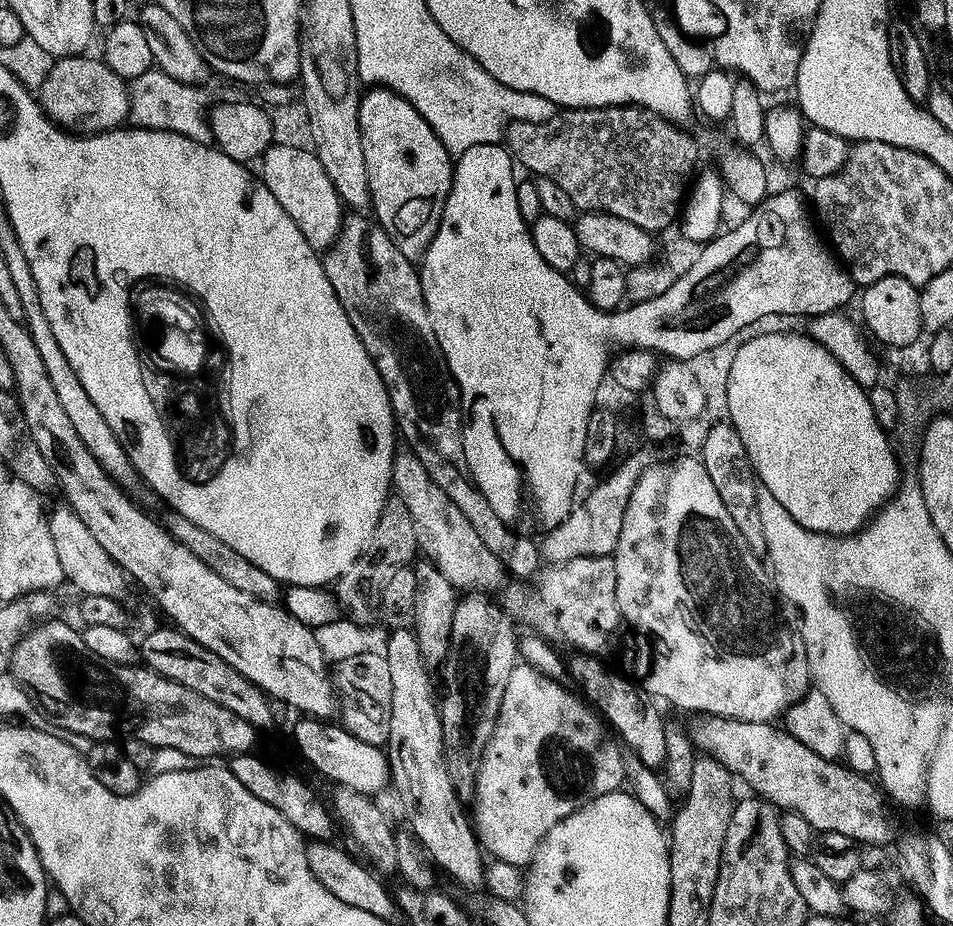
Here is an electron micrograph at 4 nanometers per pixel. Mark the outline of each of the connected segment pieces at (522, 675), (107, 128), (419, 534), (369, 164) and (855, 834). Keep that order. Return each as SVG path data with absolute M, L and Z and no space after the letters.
M520 662L510 674L494 734L476 771L474 827L483 851L502 862L517 866L531 864L538 846L555 824L594 798L617 791L625 783L623 756L621 745L610 735L605 721L571 687Z
M91 55L65 56L57 59L52 65L50 74L46 74L46 82L38 89L38 103L45 115L53 124L64 129L69 134L95 136L97 132L111 132L121 127L128 120L129 85L103 59L91 60Z
M397 455L395 457L393 466L392 466L392 479L391 483L394 485L394 492L400 495L399 503L403 505L405 509L408 511L408 516L412 519L413 528L414 528L414 538L417 539L417 546L421 553L425 552L427 563L433 564L435 568L446 578L446 582L450 582L452 587L457 590L463 590L465 593L472 594L475 593L477 590L482 590L478 588L496 588L499 586L500 583L503 582L504 576L506 577L506 569L504 565L498 562L498 558L494 558L494 554L490 554L490 550L486 550L486 546L482 542L482 538L478 538L478 533L475 532L474 526L470 526L470 522L466 518L466 514L462 514L462 510L458 510L458 506L454 506L454 502L450 502L450 498L446 495L443 490L440 489L440 486L436 484L432 480L431 471L426 467L424 468L424 464L422 461L419 460L416 456L400 456Z
M383 86L369 87L361 95L358 122L362 138L362 158L366 158L368 192L372 195L370 208L371 211L376 211L375 223L383 228L404 257L413 262L419 261L438 230L446 198L452 189L453 157L448 155L426 120L397 92L391 92Z
M707 714L697 715L693 720L696 721L693 722L692 728L690 724L690 739L697 753L711 756L723 768L727 768L737 781L745 780L755 795L775 804L777 809L802 814L802 818L806 818L806 822L810 822L810 826L814 826L817 833L846 834L846 838L861 846L884 844L891 838L892 820L888 817L887 806L884 805L885 793L878 790L875 783L872 785L872 780L867 775L860 775L843 763L814 754L810 746L802 746L798 738L794 738L783 727L775 728L777 725L772 722L746 722Z

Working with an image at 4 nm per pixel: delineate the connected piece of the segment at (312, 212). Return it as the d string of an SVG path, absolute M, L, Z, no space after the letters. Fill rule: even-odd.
M273 143L258 161L259 175L264 184L278 198L278 206L290 214L290 218L302 230L306 242L313 246L331 246L342 232L342 205L330 174L322 166L315 152L296 150L293 147Z

